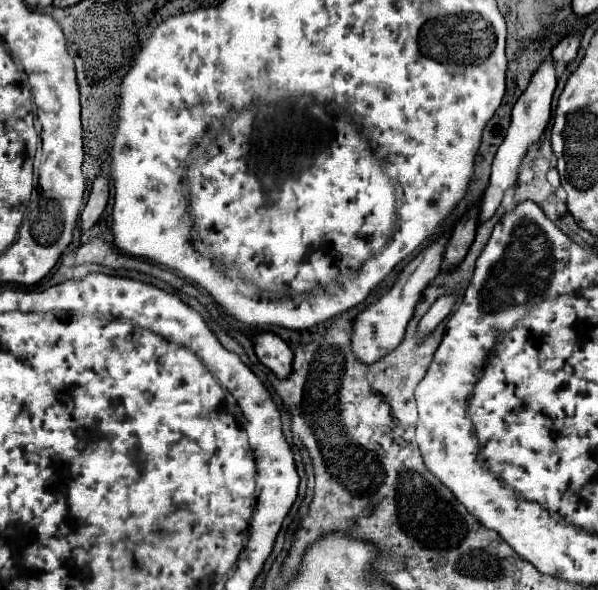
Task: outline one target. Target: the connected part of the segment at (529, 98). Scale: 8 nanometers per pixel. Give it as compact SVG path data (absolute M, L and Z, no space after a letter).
M545 60L539 66L539 70L533 74L529 88L519 96L517 104L513 106L509 132L507 132L503 144L499 146L499 150L495 154L493 168L491 168L491 182L487 186L487 190L485 190L483 200L481 200L481 206L479 206L479 224L483 224L485 220L489 220L495 214L495 210L501 204L501 198L503 198L505 190L509 190L509 188L513 188L517 184L517 174L519 174L519 170L523 166L523 158L527 156L527 150L533 144L541 142L541 138L545 134L545 128L549 124L549 118L551 118L551 100L553 100L555 84L557 84L555 64L553 64L553 60Z

